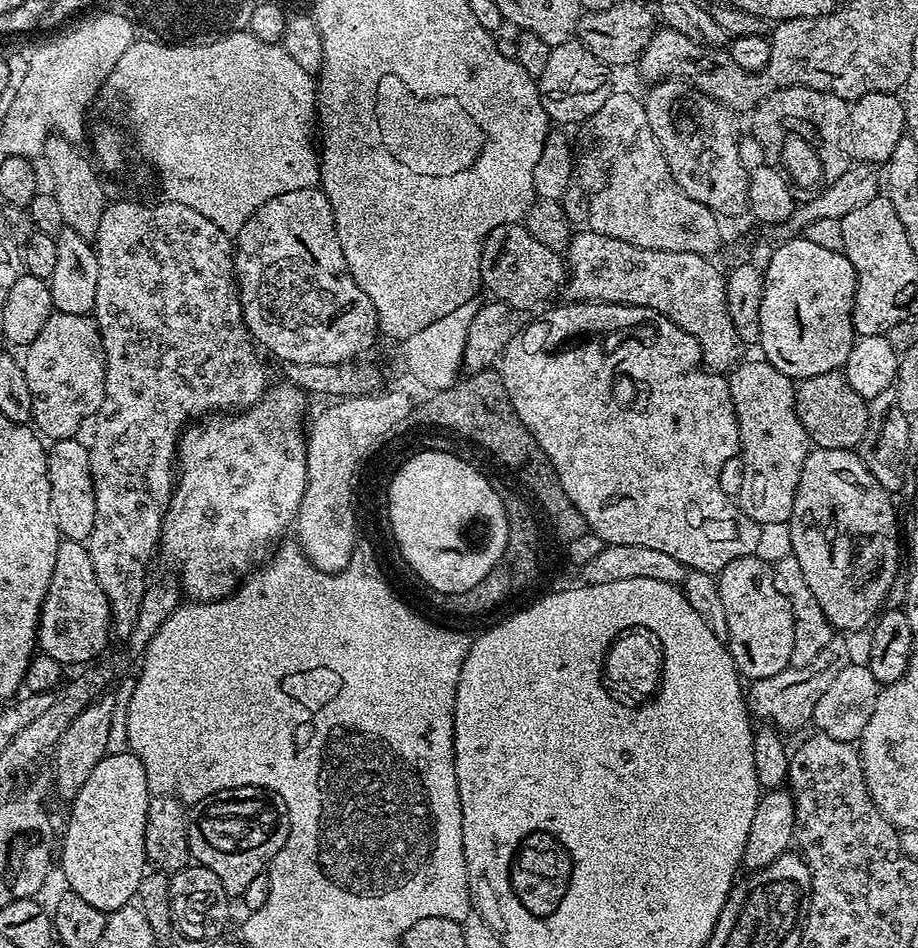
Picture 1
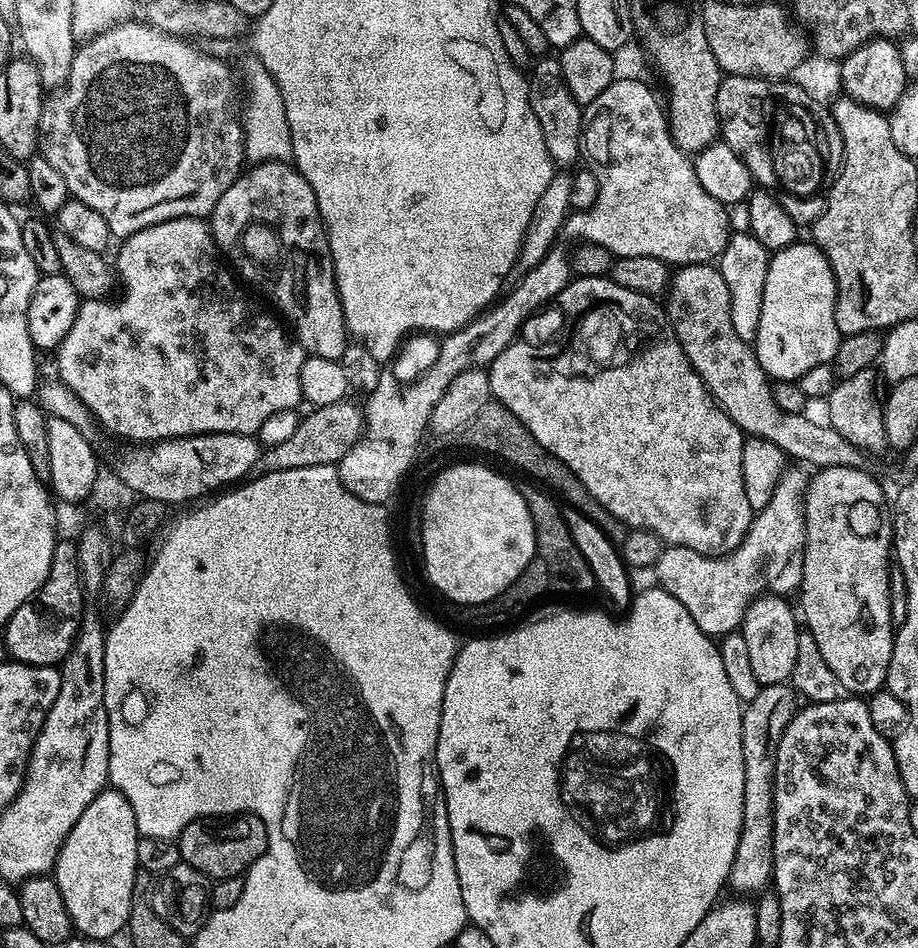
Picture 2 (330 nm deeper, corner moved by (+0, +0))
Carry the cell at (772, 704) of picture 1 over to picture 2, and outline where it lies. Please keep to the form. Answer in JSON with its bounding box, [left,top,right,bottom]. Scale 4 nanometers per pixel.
[727,683,798,894]

